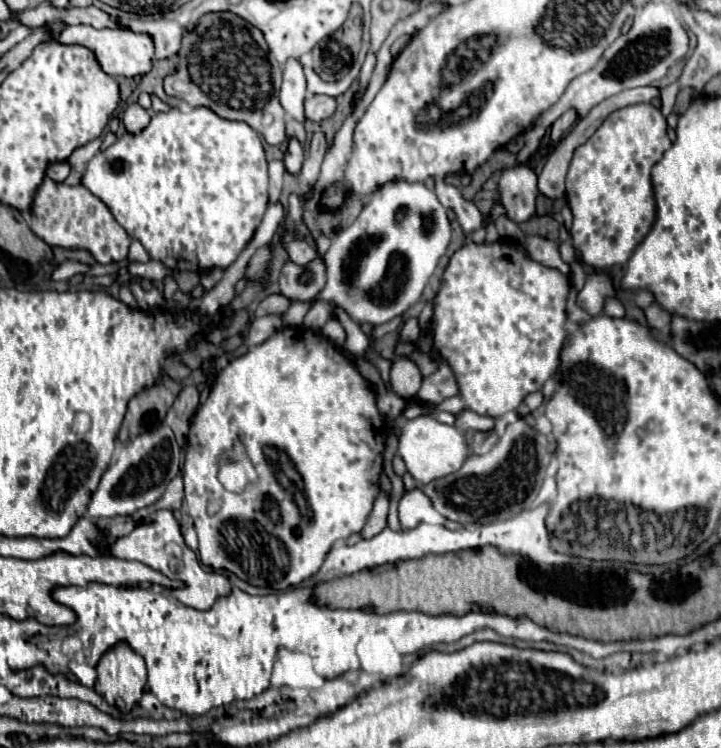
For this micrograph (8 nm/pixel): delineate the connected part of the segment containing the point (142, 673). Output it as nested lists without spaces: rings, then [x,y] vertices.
[[[125,643],[117,651],[109,651],[97,665],[95,691],[123,715],[141,699],[147,685],[147,669],[141,655],[129,651]]]

